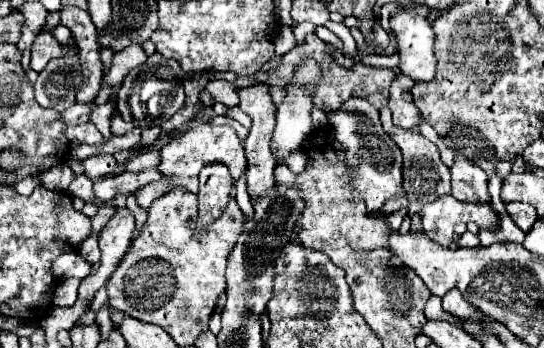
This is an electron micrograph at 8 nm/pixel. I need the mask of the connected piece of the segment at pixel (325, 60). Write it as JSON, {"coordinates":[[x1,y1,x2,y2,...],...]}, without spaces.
{"coordinates":[[309,34,305,38,305,44,303,46,295,46,293,50,289,50,281,62,279,62,279,68,273,70,273,76,281,76,285,78,287,82,293,80,293,72,295,68,307,60,307,58,315,58,315,62,321,66,321,80,317,82,317,90,313,92,313,104,319,106,321,110,329,112,329,110,337,110,341,108,341,104,349,98,349,96,365,96,367,100,371,100,379,110,387,104,387,90,391,88,391,82,395,78,395,72,393,70,385,70,385,68,371,68,371,66,363,66,363,64,355,64,351,70,347,68,341,68,333,58,331,58,331,52,327,50,325,42,319,40,315,34]]}

